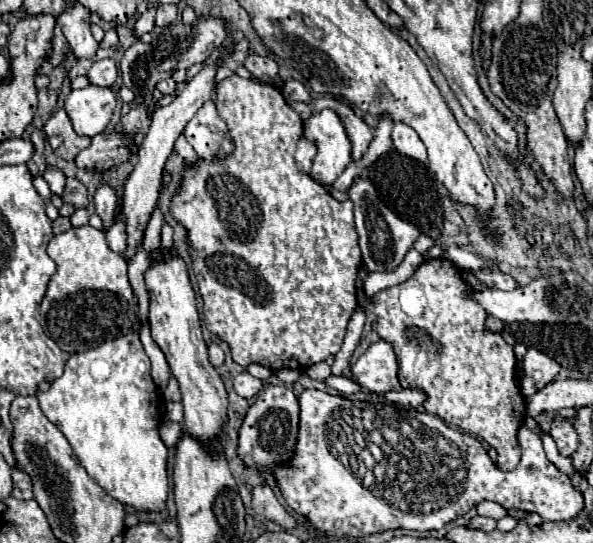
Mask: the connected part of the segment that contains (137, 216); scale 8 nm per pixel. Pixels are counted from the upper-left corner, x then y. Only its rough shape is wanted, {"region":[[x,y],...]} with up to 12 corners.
{"region":[[222,44],[178,94],[152,114],[150,132],[124,186],[128,260],[158,200],[176,138],[210,100],[216,70],[232,54]]}

